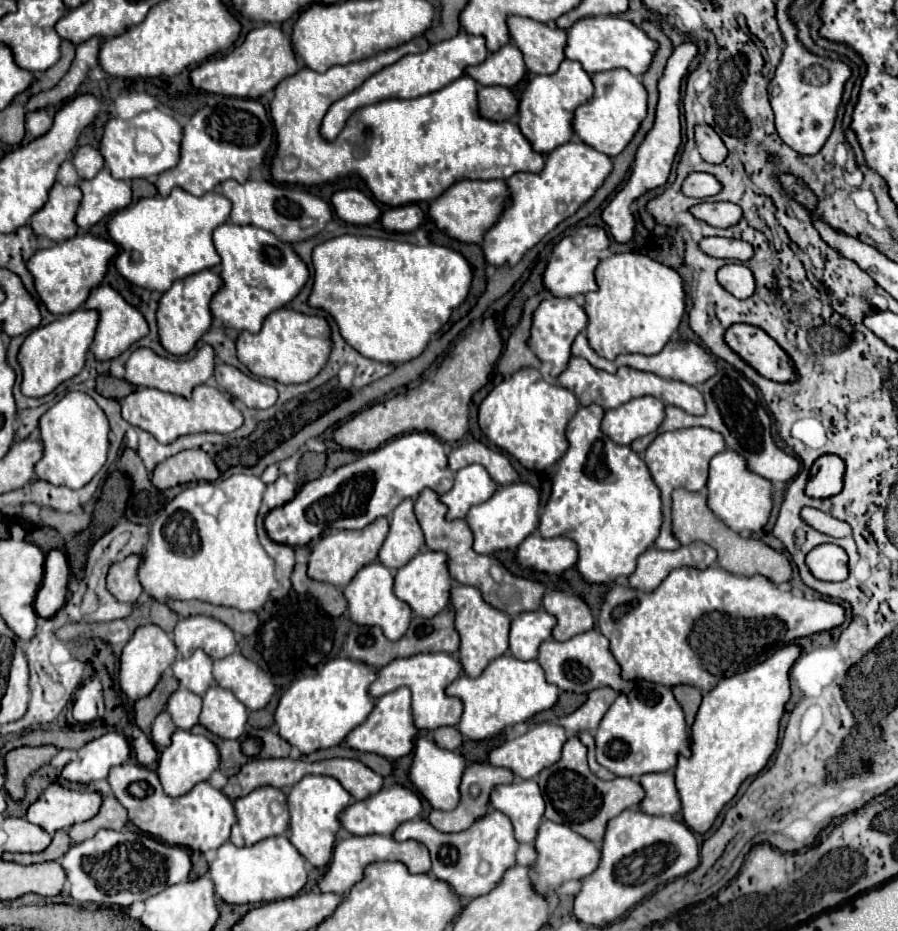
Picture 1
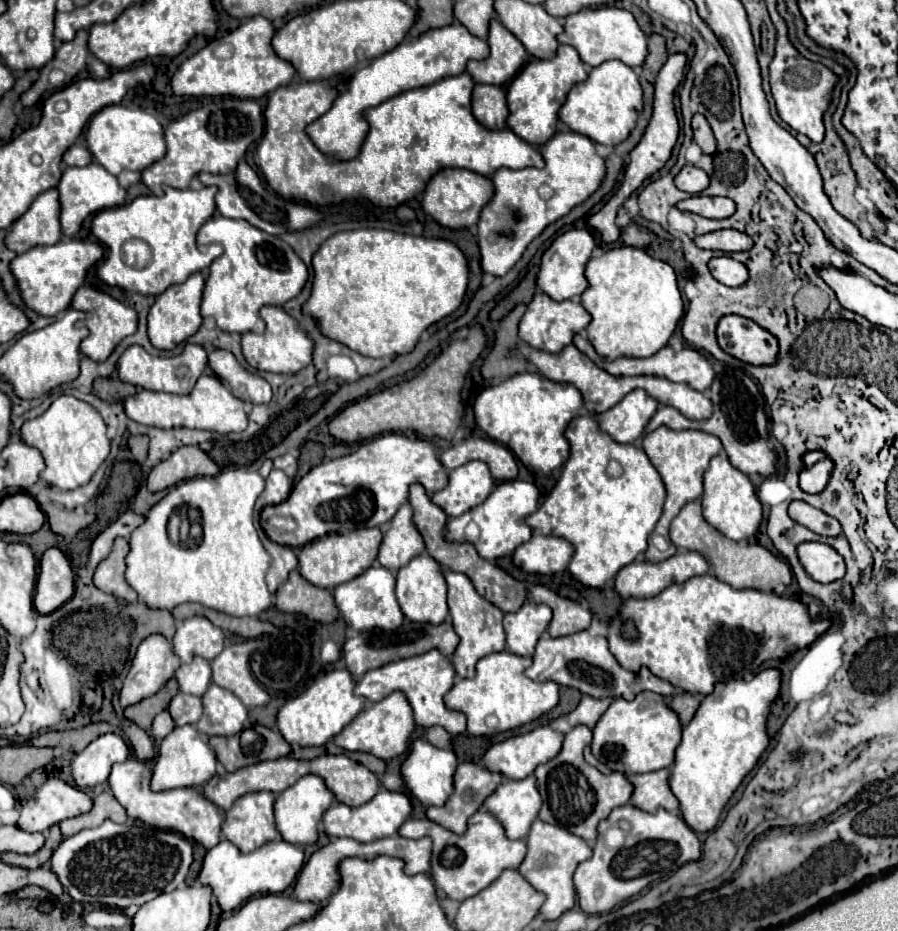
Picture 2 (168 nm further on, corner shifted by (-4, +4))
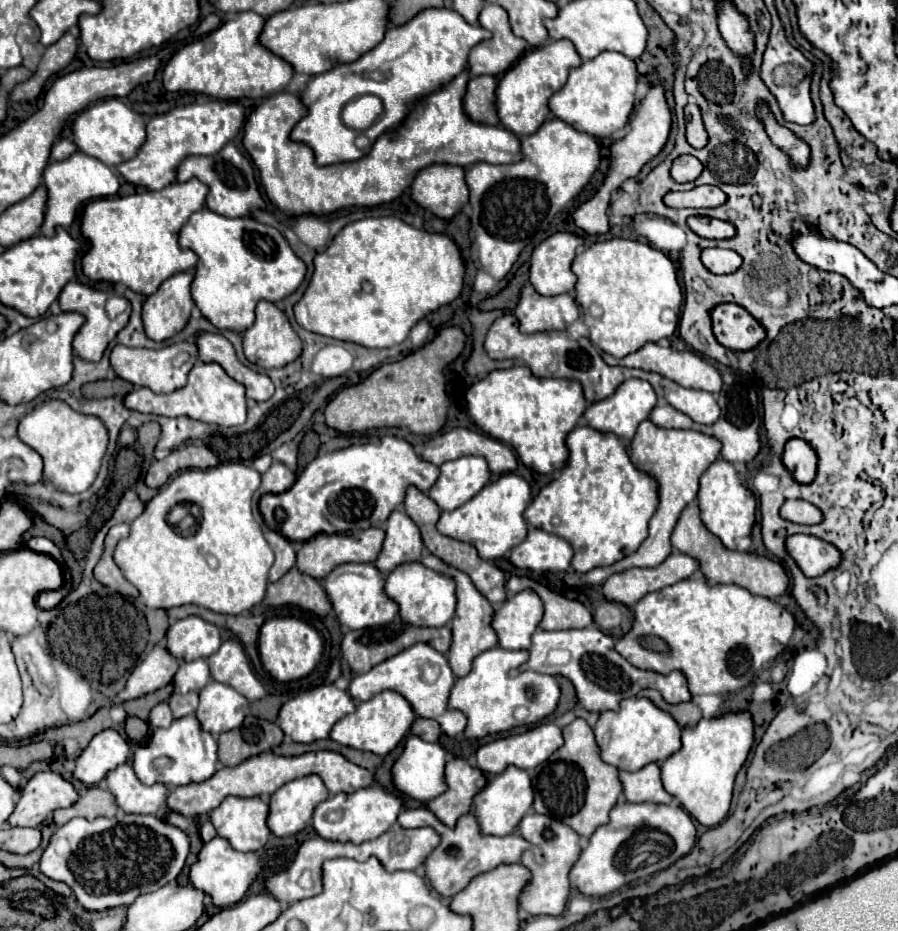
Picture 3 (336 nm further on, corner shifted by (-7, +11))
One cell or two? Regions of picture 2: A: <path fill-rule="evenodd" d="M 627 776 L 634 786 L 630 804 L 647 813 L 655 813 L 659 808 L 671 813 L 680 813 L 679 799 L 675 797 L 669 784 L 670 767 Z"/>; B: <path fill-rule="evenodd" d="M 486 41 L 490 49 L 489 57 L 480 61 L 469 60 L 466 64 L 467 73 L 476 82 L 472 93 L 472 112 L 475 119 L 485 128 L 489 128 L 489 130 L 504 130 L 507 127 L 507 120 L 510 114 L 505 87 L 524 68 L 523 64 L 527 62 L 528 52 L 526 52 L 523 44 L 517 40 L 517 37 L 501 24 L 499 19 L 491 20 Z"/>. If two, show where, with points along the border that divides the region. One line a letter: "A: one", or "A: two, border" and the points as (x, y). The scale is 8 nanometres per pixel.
A: one
B: two, border (476, 83), (491, 83), (504, 87)

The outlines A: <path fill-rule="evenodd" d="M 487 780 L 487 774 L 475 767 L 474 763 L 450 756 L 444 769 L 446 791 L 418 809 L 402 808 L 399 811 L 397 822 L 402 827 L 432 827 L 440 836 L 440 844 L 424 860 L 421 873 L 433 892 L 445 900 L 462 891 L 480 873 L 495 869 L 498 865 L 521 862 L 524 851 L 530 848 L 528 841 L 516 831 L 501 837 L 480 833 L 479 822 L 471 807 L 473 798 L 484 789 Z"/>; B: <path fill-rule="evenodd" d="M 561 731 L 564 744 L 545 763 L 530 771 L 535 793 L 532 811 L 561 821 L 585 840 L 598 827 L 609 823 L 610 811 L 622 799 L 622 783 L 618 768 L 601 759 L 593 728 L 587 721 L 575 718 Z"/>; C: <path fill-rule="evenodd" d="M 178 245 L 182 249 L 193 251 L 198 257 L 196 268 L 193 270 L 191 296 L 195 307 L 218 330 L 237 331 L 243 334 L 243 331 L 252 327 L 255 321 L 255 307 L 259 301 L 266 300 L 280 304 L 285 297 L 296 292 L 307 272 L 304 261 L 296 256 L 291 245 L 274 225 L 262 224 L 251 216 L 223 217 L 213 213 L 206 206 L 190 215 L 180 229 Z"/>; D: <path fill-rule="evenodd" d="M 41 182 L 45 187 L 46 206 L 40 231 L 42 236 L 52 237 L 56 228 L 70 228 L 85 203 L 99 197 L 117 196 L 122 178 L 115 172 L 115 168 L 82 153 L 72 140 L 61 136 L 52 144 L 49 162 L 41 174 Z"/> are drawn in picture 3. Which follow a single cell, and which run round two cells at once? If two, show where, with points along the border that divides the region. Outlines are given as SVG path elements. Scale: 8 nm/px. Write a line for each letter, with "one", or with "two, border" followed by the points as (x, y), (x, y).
A: two, border (426, 805), (439, 820), (450, 827), (462, 815), (469, 811), (471, 812)
B: one
C: one
D: two, border (77, 150), (61, 160), (49, 162)

